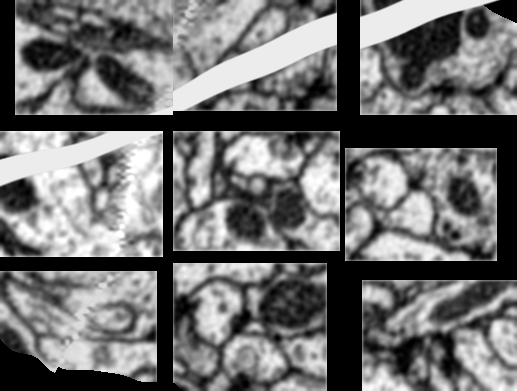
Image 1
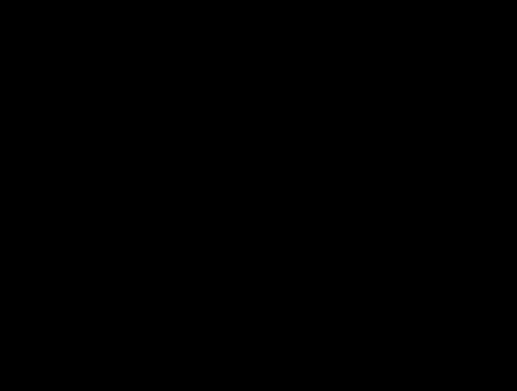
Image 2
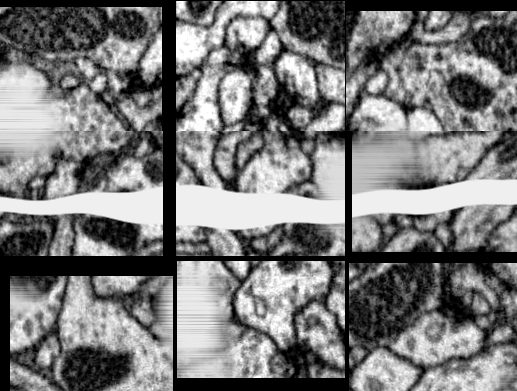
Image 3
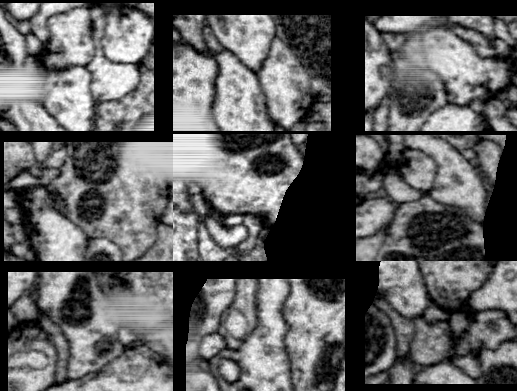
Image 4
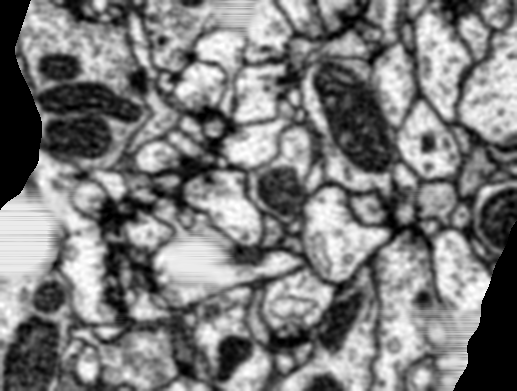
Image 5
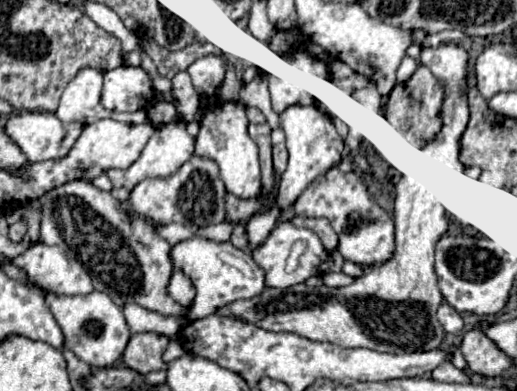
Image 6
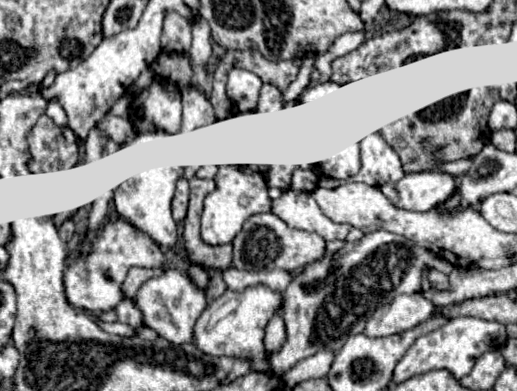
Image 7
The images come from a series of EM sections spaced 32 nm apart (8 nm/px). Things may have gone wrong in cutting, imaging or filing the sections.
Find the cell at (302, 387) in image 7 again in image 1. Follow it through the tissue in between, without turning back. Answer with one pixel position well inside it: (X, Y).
(203, 360)

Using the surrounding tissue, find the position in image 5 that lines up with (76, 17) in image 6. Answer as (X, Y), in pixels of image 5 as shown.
(151, 14)

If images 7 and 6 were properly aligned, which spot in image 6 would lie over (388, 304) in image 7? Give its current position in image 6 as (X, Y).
(70, 257)

